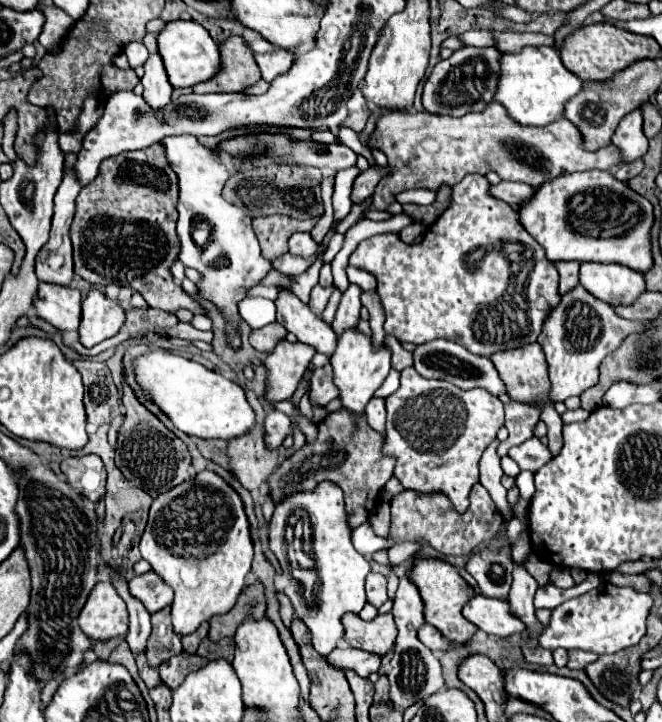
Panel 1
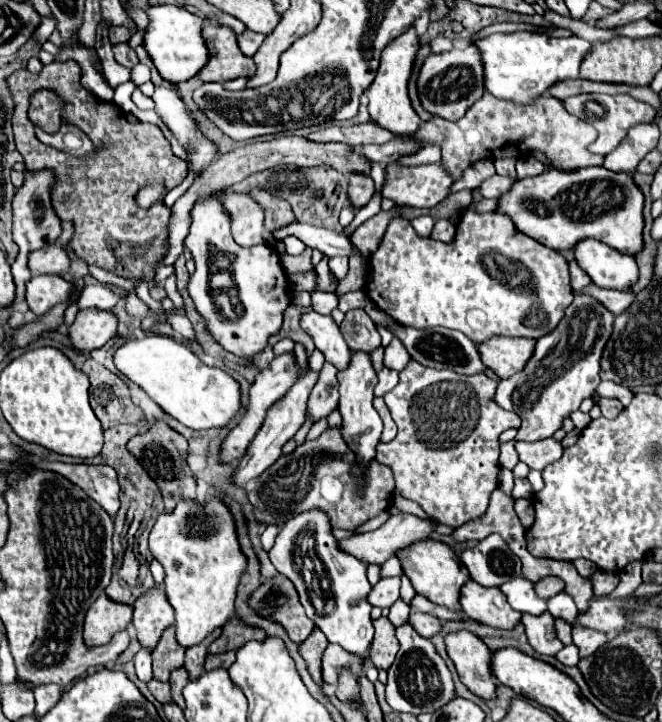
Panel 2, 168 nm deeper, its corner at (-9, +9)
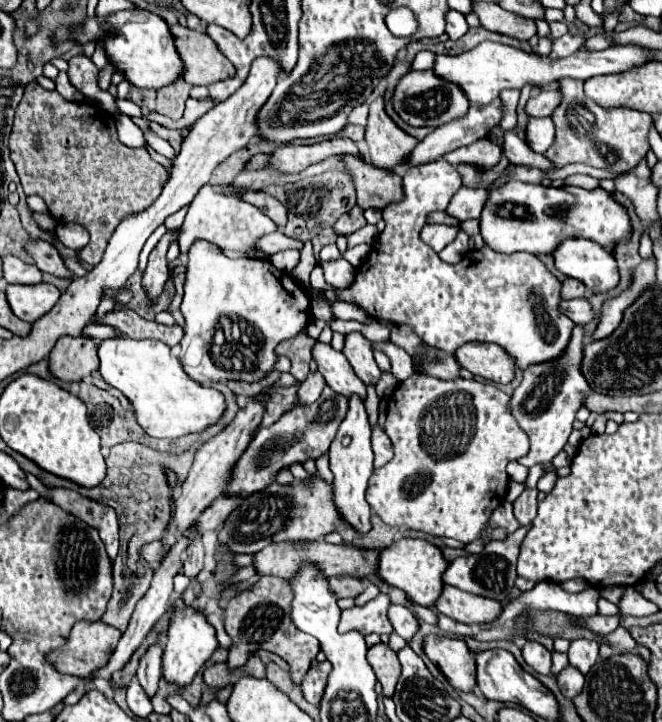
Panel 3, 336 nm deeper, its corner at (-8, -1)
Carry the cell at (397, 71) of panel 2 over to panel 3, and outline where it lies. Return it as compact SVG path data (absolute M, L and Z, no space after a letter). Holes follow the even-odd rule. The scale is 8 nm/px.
M377 97L369 107L365 141L369 147L369 163L385 171L395 171L397 167L407 165L407 155L411 155L419 143L387 117L381 97Z

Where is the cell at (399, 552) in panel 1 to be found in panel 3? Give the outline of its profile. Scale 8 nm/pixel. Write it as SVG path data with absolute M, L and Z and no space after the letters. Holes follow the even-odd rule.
M369 583L367 585L367 589L355 599L355 605L365 605L365 603L369 603L371 599L375 599L379 595L379 587L377 585L373 585L373 583Z

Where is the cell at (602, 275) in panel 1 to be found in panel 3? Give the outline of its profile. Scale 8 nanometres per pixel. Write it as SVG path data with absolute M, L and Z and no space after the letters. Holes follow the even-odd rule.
M567 239L553 251L555 267L585 283L595 293L605 293L617 287L619 271L611 253L589 239Z

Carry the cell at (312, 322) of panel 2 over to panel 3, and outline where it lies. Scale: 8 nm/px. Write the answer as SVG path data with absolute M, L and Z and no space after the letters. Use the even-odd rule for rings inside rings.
M315 343L313 347L313 359L319 365L321 375L325 377L327 385L335 389L335 393L343 397L359 395L359 399L367 399L367 389L363 387L363 381L351 371L351 365L347 363L345 355L335 351L331 345L325 343Z

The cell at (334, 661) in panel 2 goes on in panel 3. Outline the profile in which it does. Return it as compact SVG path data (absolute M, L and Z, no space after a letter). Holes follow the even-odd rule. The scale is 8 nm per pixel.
M327 661L309 667L309 671L307 671L307 675L303 677L303 683L301 683L303 697L305 697L309 703L319 705L319 701L321 701L321 697L323 697L323 687L325 687L325 683L327 683L329 673L331 673L331 663L327 663Z

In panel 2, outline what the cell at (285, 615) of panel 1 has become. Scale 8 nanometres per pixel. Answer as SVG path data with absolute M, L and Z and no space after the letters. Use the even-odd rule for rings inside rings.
M276 575L274 579L264 581L252 593L250 603L260 615L282 623L296 645L302 643L314 627L306 617L304 607L300 605L294 585L284 575Z

